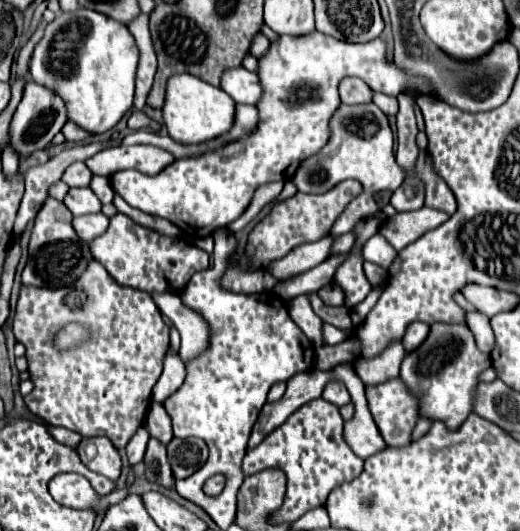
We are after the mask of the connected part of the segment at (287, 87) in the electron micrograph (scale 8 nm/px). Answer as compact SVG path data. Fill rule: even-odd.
M312 32L312 34L300 36L300 38L280 36L278 42L270 44L268 54L264 58L260 58L258 76L260 76L260 84L264 88L264 98L258 104L260 122L258 122L258 130L254 134L248 134L248 136L240 138L238 142L228 144L226 148L222 148L218 152L208 152L200 158L174 160L166 170L162 170L156 176L146 176L146 174L140 174L138 170L116 172L110 178L112 188L130 206L134 206L146 214L166 218L190 236L204 238L210 232L214 232L216 228L226 228L236 218L240 218L244 214L244 210L248 208L258 186L268 184L268 182L288 180L296 172L300 162L304 162L304 158L318 154L318 150L328 144L332 114L342 104L340 96L338 96L338 84L342 78L358 76L358 78L366 80L366 84L374 92L382 92L388 96L398 96L406 90L418 90L424 96L432 96L432 92L434 92L434 86L426 78L410 76L400 66L396 68L396 62L390 60L386 54L384 40L376 38L366 44L348 44L348 42L336 40L336 38L320 34L320 32Z

